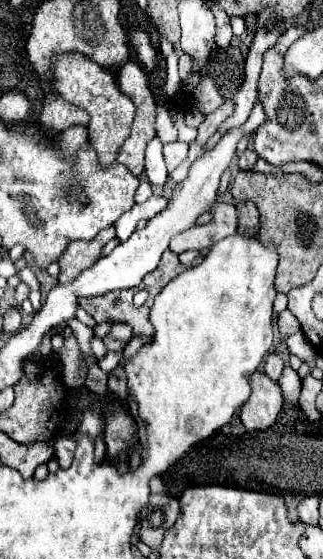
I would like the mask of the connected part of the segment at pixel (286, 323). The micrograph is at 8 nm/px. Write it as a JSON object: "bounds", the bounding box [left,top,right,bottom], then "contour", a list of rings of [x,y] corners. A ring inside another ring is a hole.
{"bounds":[279,310,301,338],"contour":[[[285,310],[285,312],[281,312],[279,314],[279,332],[281,332],[281,338],[285,338],[285,334],[293,334],[293,332],[299,332],[301,328],[299,328],[299,320],[295,320],[295,316],[289,312],[289,310]]]}

